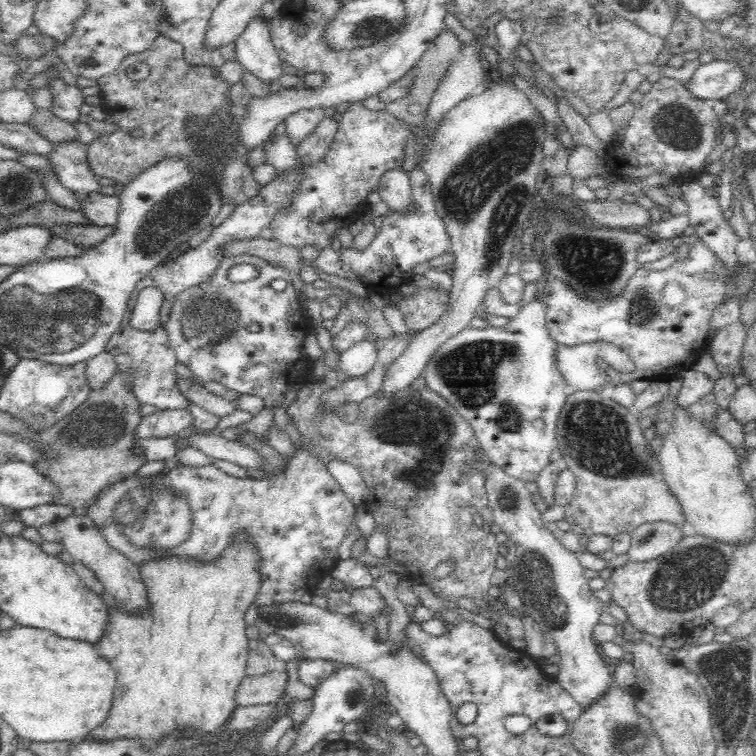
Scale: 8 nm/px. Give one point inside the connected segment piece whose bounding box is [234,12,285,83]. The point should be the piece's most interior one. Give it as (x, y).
(254, 48)

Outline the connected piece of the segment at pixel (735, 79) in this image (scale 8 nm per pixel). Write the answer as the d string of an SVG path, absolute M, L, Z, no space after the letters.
M716 59L702 63L690 78L690 82L684 86L694 97L711 103L715 100L724 101L736 91L743 79L744 73L738 65Z

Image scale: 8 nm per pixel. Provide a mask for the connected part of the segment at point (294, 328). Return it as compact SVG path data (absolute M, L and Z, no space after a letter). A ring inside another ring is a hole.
M239 255L222 259L221 264L216 267L216 270L212 272L212 276L210 276L208 280L204 280L202 284L196 284L196 286L184 288L182 292L178 292L178 294L174 296L174 304L172 304L172 308L170 308L171 312L168 322L166 322L165 330L169 336L170 346L176 353L177 362L181 362L188 366L188 368L190 368L192 371L193 378L195 380L201 383L207 381L220 382L220 384L223 384L226 388L236 390L236 392L239 394L252 394L254 396L261 397L264 400L265 409L275 410L277 407L281 406L285 393L290 391L299 382L305 383L304 374L306 374L308 364L310 364L310 358L305 354L304 341L310 334L311 323L310 320L307 319L302 312L300 312L300 306L300 303L298 303L298 297L296 297L296 289L292 283L292 277L285 269L282 269L282 267L279 267L278 265L268 263L267 261L257 258L256 256ZM239 263L247 263L256 267L256 269L258 269L258 275L252 278L252 280L248 280L248 282L232 282L227 277L228 269ZM274 278L282 278L282 280L286 280L287 287L281 292L276 291L274 288L272 288L272 280L274 280ZM254 323L260 325L260 330L258 330L258 332L250 332L250 330L246 330L247 326L250 328L250 324Z

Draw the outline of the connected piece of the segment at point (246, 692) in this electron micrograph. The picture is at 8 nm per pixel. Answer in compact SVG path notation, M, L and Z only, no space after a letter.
M282 668L256 677L246 675L236 692L236 705L275 704L284 696L288 680L289 674Z

